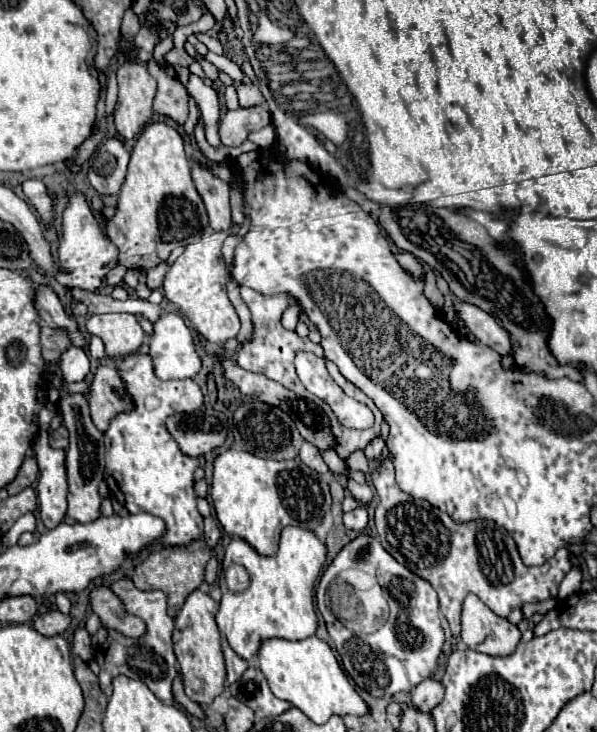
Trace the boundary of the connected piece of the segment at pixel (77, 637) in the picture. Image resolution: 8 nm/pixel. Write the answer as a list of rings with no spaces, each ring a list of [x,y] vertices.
[[[77,629],[71,641],[71,649],[73,655],[79,655],[83,661],[91,661],[93,659],[93,651],[91,651],[91,637],[87,633],[87,629]]]

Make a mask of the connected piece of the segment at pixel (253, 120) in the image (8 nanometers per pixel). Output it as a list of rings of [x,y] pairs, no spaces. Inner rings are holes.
[[[265,105],[227,111],[219,121],[221,143],[227,147],[239,147],[251,131],[257,131],[269,123],[271,123],[271,117]]]

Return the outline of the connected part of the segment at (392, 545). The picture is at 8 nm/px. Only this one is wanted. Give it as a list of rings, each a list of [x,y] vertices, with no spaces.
[[[385,459],[375,471],[373,471],[373,485],[379,495],[379,505],[375,509],[375,527],[379,533],[381,545],[407,569],[417,573],[419,577],[427,579],[435,591],[439,593],[441,613],[451,625],[453,635],[459,635],[461,631],[461,603],[467,593],[475,593],[481,597],[481,601],[499,617],[507,617],[513,609],[523,607],[525,603],[537,603],[551,597],[557,597],[557,589],[561,579],[569,573],[569,553],[567,549],[559,549],[549,561],[545,561],[539,567],[525,567],[513,537],[507,533],[507,529],[499,527],[493,521],[469,521],[469,523],[457,523],[447,513],[439,511],[437,507],[429,505],[427,501],[415,499],[407,493],[403,493],[395,483],[395,471],[391,459]]]

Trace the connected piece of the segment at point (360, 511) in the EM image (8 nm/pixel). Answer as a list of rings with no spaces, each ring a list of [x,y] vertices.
[[[357,507],[351,513],[343,515],[343,523],[347,529],[353,531],[363,531],[367,527],[367,509],[365,507]]]

